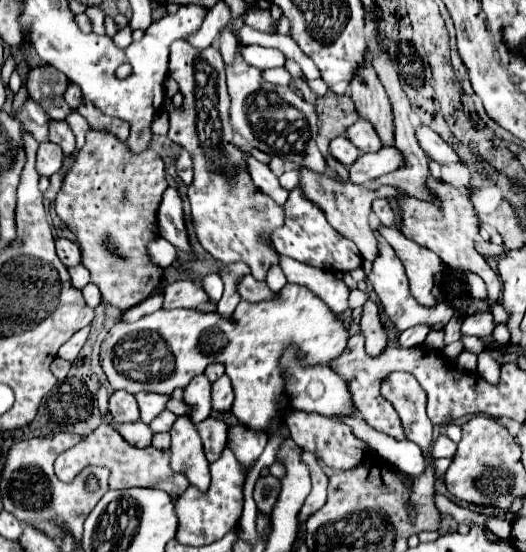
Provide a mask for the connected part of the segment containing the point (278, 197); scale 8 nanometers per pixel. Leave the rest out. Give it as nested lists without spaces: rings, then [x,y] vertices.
[[[249,157],[249,171],[251,171],[253,183],[257,183],[257,187],[261,191],[265,191],[275,203],[279,203],[279,205],[285,205],[287,203],[289,191],[281,187],[279,179],[271,173],[271,169],[265,163],[257,161],[255,157]]]

